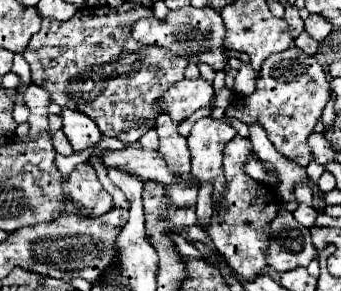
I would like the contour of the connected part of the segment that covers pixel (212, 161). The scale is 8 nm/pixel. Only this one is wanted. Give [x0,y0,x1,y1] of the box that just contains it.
[189,118,237,208]

